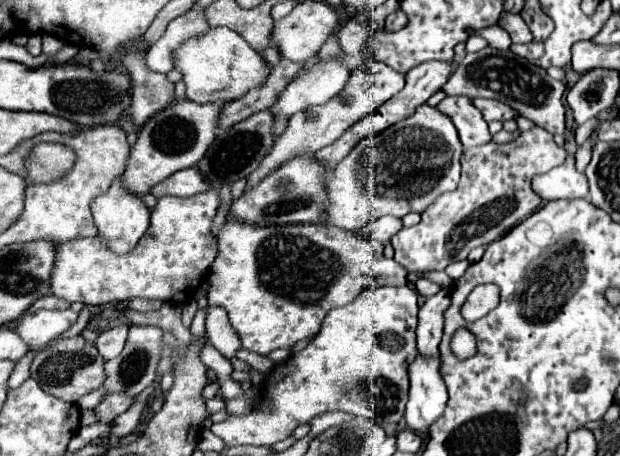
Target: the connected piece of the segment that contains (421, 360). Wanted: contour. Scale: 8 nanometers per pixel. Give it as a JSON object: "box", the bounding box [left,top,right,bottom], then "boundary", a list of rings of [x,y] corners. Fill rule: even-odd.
{"box":[406,353,446,433],"boundary":[[[420,353],[408,365],[410,391],[406,403],[406,425],[426,433],[428,425],[438,419],[446,407],[446,385],[440,375],[440,357],[422,357]]]}

